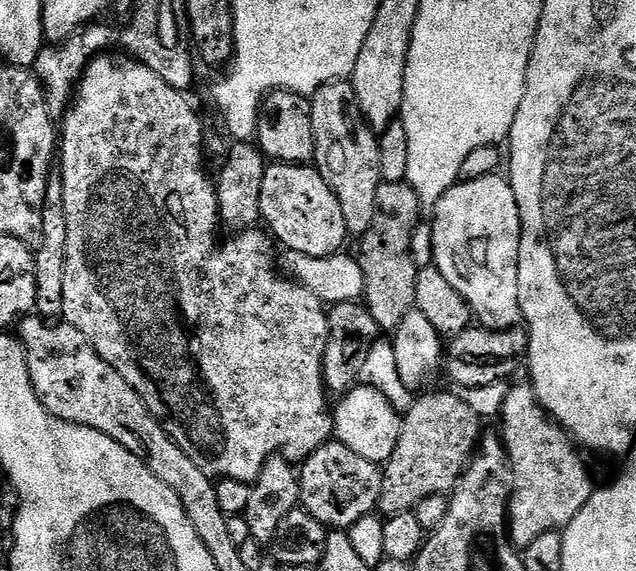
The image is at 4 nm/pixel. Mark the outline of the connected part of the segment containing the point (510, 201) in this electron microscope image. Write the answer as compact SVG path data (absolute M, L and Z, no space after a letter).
M487 174L485 176L474 176L461 179L453 188L446 190L442 198L436 203L436 210L431 217L432 220L432 252L437 256L437 261L449 264L452 268L457 268L464 275L463 283L469 287L472 292L518 292L518 250L520 249L520 211L518 202L512 188L512 181L507 175Z

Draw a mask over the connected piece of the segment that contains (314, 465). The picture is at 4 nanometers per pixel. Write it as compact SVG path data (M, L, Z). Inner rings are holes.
M328 442L324 443L323 445L321 445L320 448L318 448L318 454L320 454L320 456L318 456L318 462L302 462L298 468L298 470L306 470L306 474L298 474L299 476L306 476L306 478L299 478L299 480L316 480L316 482L300 482L299 507L303 508L305 512L309 512L309 514L314 518L318 518L318 522L322 522L325 526L329 526L331 529L334 529L334 530L335 529L348 530L350 527L352 527L352 524L358 522L360 518L362 518L363 516L369 515L370 513L373 513L377 509L377 506L380 503L380 491L382 491L383 489L384 477L381 474L381 471L378 469L378 466L362 466L362 472L360 472L360 474L342 474L342 476L336 476L336 468L332 468L332 464L336 464L336 462L338 462L338 464L344 464L342 468L346 468L346 460L348 460L348 458L344 458L344 456L346 456L346 452L348 451L350 451L350 447L348 447L347 445L344 445L344 450L328 450ZM332 474L336 476L336 478L334 478L334 482L340 482L340 480L342 480L342 482L348 482L348 486L354 486L356 490L344 490L344 488L336 488L336 490L332 490ZM366 484L372 484L372 490L358 490L358 488L364 488ZM330 490L332 490L332 492L336 492L336 494L338 494L338 496L342 498L342 502L348 502L348 504L354 504L354 506L358 506L358 508L348 508L348 510L344 510L344 508L342 508L342 512L338 512L338 508L336 508L336 510L332 510L332 506L324 506L324 504L328 504L328 502L330 502Z

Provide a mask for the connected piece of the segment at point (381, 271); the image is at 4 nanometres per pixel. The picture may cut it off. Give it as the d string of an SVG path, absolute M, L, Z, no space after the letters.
M401 181L393 183L381 183L377 190L375 213L372 219L372 225L361 236L360 252L358 251L358 259L363 268L364 285L362 288L362 296L365 306L368 307L379 325L381 331L392 332L395 331L403 319L410 313L416 304L417 294L417 278L419 273L419 265L415 264L413 258L410 256L412 248L412 232L418 222L418 214L420 215L421 206L418 198L414 196L407 196L410 194L409 187L404 187Z

